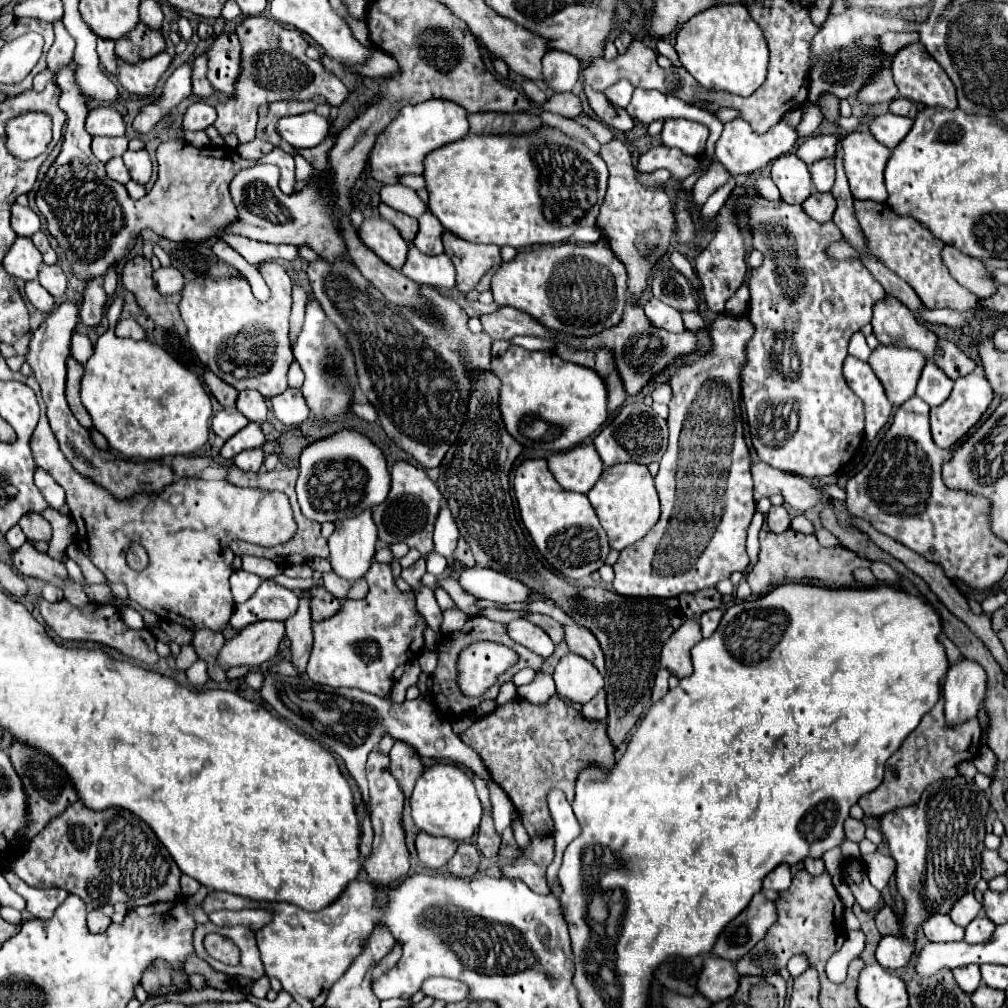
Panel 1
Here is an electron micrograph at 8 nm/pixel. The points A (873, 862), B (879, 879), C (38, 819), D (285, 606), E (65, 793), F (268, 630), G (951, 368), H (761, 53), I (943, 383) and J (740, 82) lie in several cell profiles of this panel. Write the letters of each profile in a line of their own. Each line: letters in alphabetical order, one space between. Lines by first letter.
A B
C E
D
F
G
H J
I

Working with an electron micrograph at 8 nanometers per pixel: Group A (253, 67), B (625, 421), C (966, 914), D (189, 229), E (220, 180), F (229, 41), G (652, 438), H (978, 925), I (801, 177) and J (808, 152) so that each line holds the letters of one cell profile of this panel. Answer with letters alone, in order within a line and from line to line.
A
B G
C
D E
F
H
I
J

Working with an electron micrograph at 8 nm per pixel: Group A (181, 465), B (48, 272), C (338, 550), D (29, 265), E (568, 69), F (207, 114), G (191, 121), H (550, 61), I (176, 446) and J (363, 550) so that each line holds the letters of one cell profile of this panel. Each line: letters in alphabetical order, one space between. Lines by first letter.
A
B
C J
D
E H
F G
I

